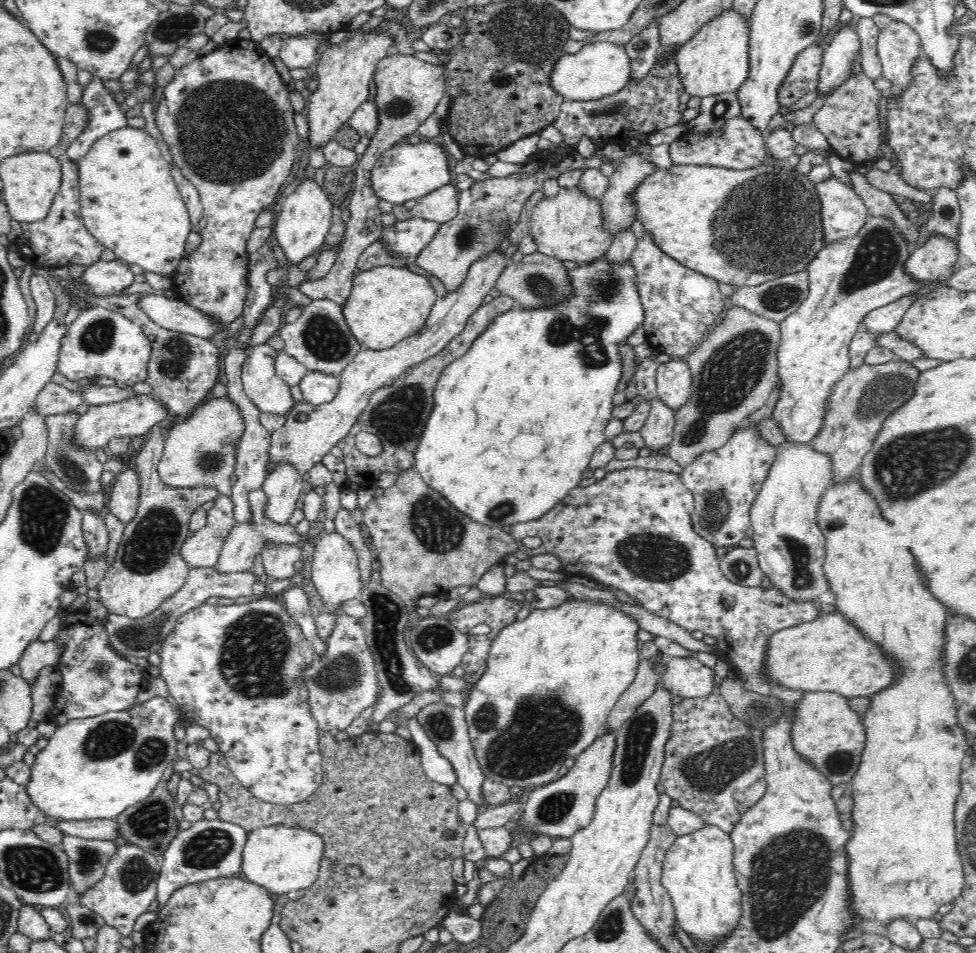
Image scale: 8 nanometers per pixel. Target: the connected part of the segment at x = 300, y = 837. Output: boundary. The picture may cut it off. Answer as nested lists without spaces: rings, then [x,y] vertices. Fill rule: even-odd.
[[[256,827],[247,832],[241,848],[240,878],[262,887],[266,893],[286,894],[312,885],[323,861],[323,844],[318,834],[304,828]]]

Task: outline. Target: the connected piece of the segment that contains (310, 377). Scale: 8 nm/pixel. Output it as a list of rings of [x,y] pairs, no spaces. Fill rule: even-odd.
[[[308,371],[299,382],[304,401],[310,404],[324,404],[334,399],[338,392],[339,377],[320,371]]]

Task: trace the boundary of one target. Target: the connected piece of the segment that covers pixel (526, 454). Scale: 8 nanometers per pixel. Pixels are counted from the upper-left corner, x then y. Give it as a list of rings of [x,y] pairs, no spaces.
[[[601,257],[594,262],[579,265],[578,268],[570,270],[570,281],[574,283],[576,289],[574,298],[566,300],[556,308],[540,310],[536,307],[536,310],[524,310],[518,307],[500,314],[479,337],[476,337],[463,355],[449,362],[440,371],[432,390],[432,410],[412,451],[412,470],[416,470],[416,474],[420,475],[420,479],[430,490],[439,494],[450,506],[454,506],[470,520],[488,527],[501,528],[540,518],[556,506],[572,487],[578,485],[582,472],[589,467],[595,448],[605,439],[605,428],[613,418],[612,398],[622,378],[622,361],[618,344],[625,342],[626,338],[641,326],[643,312],[632,279],[629,260],[624,266],[609,266]]]

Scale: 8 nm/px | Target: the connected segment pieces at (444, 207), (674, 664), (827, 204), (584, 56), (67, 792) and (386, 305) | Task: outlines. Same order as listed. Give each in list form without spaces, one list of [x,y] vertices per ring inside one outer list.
[[[450,183],[432,190],[410,208],[414,217],[436,220],[442,224],[457,213],[458,192]]]
[[[672,656],[664,662],[667,666],[662,681],[674,695],[705,697],[715,692],[715,670],[692,656]]]
[[[834,177],[815,187],[819,201],[821,244],[830,246],[858,234],[869,214],[856,192],[837,182]]]
[[[599,40],[589,42],[588,46],[584,46],[576,54],[562,54],[552,65],[547,84],[563,100],[592,100],[620,90],[627,83],[630,74],[630,60],[624,53],[624,46]]]
[[[154,696],[124,710],[68,719],[56,727],[54,734],[47,737],[46,746],[34,756],[23,790],[37,810],[53,822],[114,819],[136,801],[147,797],[168,765],[177,758],[176,724],[186,724],[186,721],[162,696]]]
[[[375,266],[356,270],[341,311],[362,349],[384,350],[419,333],[426,324],[431,306],[438,296],[430,281],[408,267]]]

